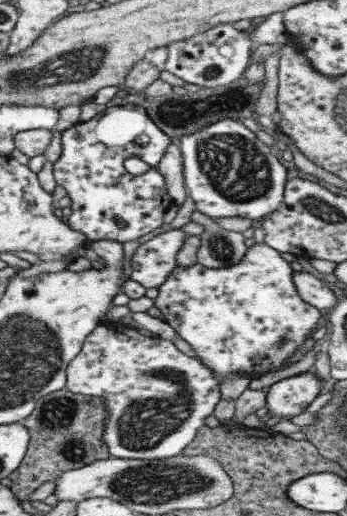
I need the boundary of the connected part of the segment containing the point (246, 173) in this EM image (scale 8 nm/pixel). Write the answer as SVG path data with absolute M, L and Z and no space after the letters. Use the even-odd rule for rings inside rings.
M221 119L203 127L197 133L181 137L181 155L183 157L183 178L189 197L195 202L195 209L209 217L247 217L259 219L277 211L284 200L284 189L287 180L287 169L281 161L271 153L270 147L257 139L250 131L235 119Z

